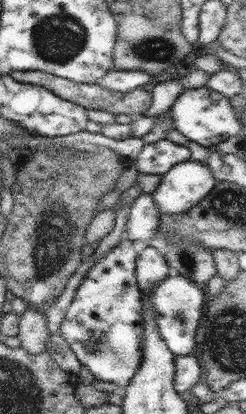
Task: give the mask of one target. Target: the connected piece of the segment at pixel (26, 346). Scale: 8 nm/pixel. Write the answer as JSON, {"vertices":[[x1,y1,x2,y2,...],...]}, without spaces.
{"vertices":[[28,307,20,317,18,325,18,338,21,347,32,355,49,350,49,336,46,315]]}

